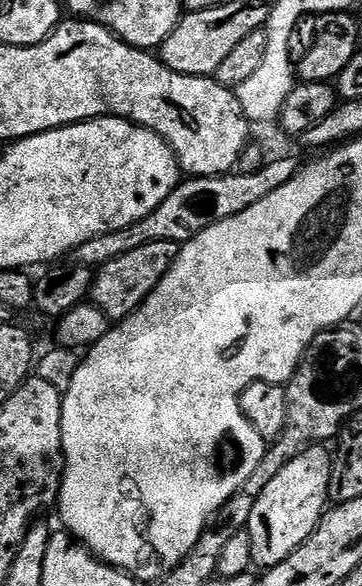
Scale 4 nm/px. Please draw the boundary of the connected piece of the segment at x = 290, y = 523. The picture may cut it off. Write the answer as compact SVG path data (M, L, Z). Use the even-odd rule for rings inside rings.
M310 446L301 452L267 486L263 486L263 494L255 502L255 510L251 510L248 534L251 542L251 558L254 565L261 570L273 568L283 558L287 558L319 526L322 516L330 503L329 475L333 469L333 456L325 446Z

